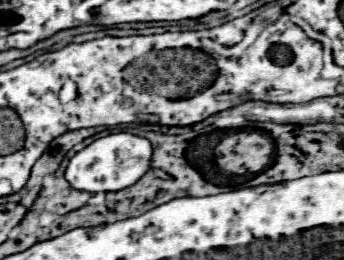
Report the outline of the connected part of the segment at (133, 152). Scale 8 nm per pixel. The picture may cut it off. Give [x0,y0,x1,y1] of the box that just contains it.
[66,133,152,193]

